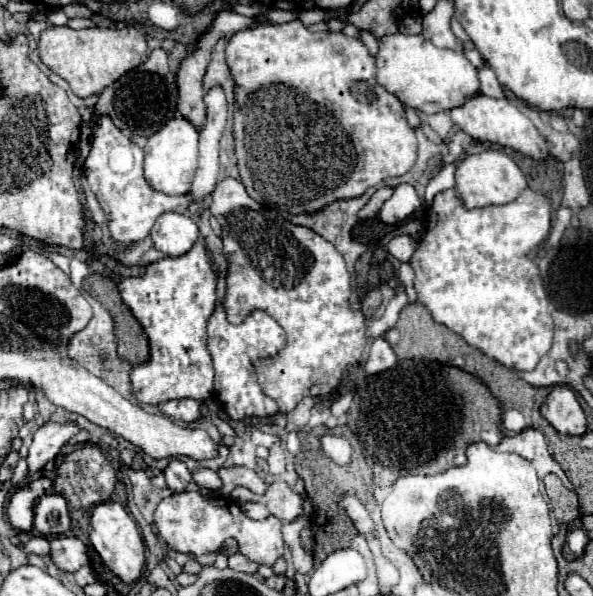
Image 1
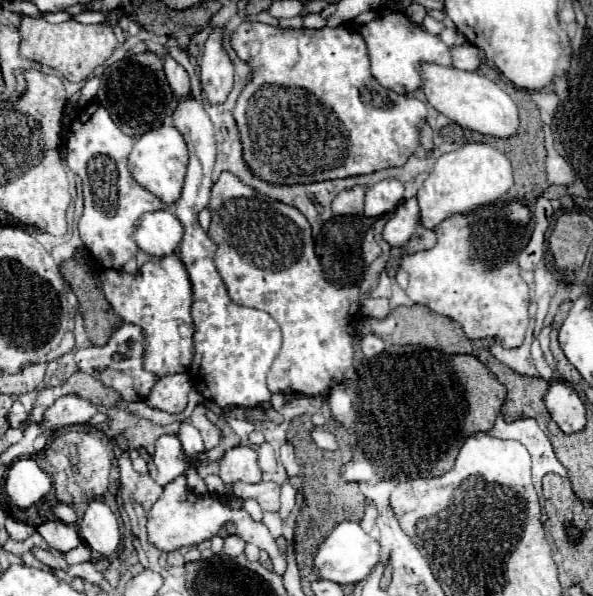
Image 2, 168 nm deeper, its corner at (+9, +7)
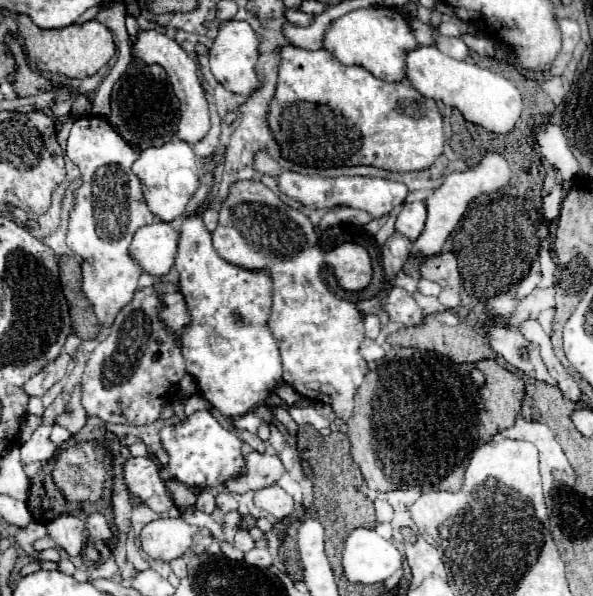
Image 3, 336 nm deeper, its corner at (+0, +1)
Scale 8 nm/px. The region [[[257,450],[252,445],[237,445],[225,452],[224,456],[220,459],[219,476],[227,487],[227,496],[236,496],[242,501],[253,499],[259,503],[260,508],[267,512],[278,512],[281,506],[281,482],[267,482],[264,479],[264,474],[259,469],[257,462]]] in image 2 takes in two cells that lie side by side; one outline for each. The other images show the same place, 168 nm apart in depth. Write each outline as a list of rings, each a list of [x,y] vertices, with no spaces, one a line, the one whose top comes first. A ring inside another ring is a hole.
[[[237,445],[225,452],[220,459],[219,476],[227,488],[235,482],[256,484],[262,482],[264,474],[259,469],[257,450],[252,445]]]
[[[263,479],[262,482],[250,484],[245,482],[235,482],[227,488],[227,496],[236,496],[242,501],[253,499],[259,503],[260,508],[267,512],[278,512],[281,506],[281,482],[267,482]]]

